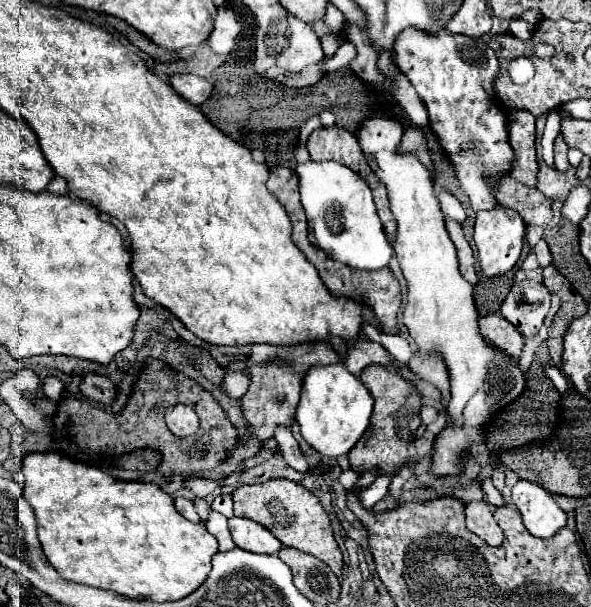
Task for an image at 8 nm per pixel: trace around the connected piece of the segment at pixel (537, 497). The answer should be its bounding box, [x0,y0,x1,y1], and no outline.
[512,479,566,537]

